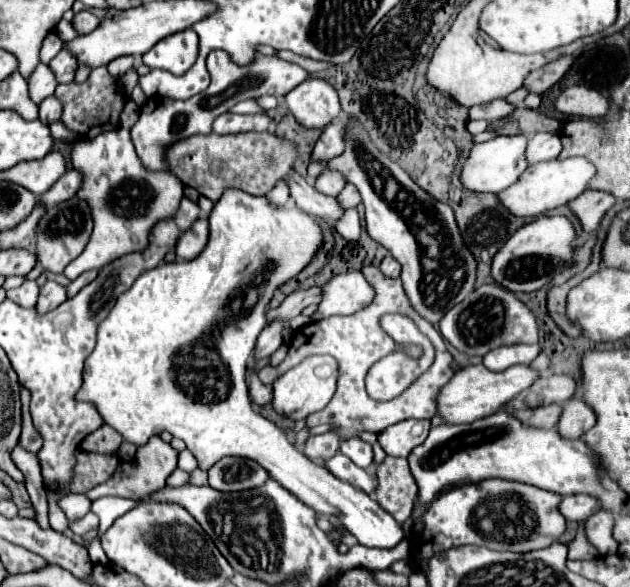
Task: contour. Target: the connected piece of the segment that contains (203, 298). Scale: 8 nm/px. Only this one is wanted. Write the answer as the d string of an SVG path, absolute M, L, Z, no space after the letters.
M227 189L209 215L209 241L205 249L191 261L161 263L145 271L99 323L97 345L85 361L83 385L77 399L95 403L103 421L119 431L127 443L137 447L145 445L151 435L169 431L185 441L201 469L213 467L213 463L227 455L253 459L265 467L271 479L305 505L321 515L337 515L343 527L357 537L361 545L391 549L403 539L401 525L367 493L339 481L325 467L297 451L275 423L255 413L247 395L247 361L253 355L257 335L267 325L267 305L283 283L297 277L313 261L323 243L323 229L305 211L275 207L267 197Z

